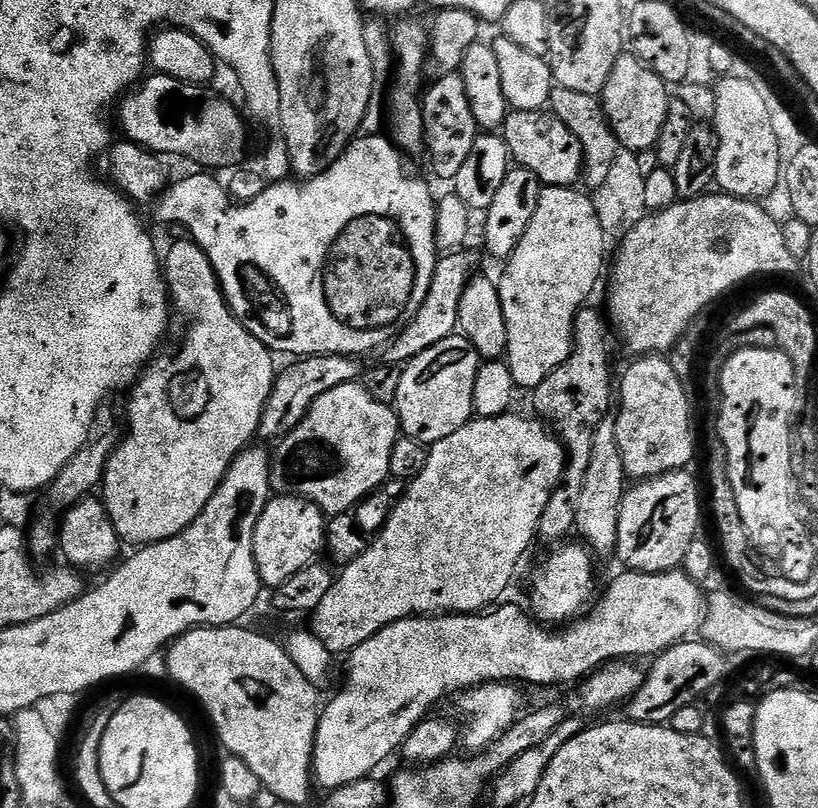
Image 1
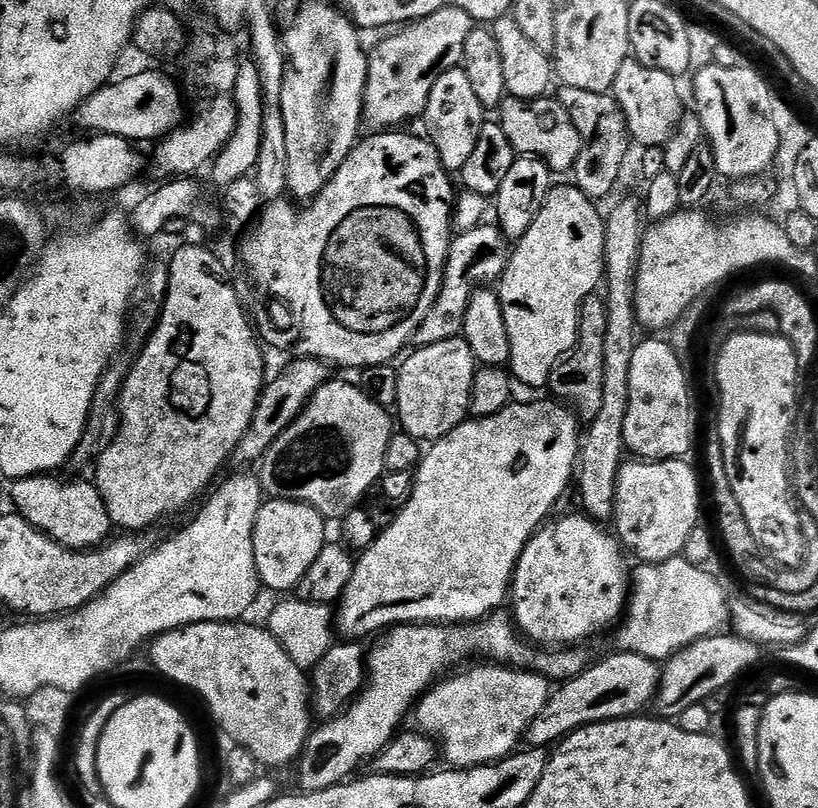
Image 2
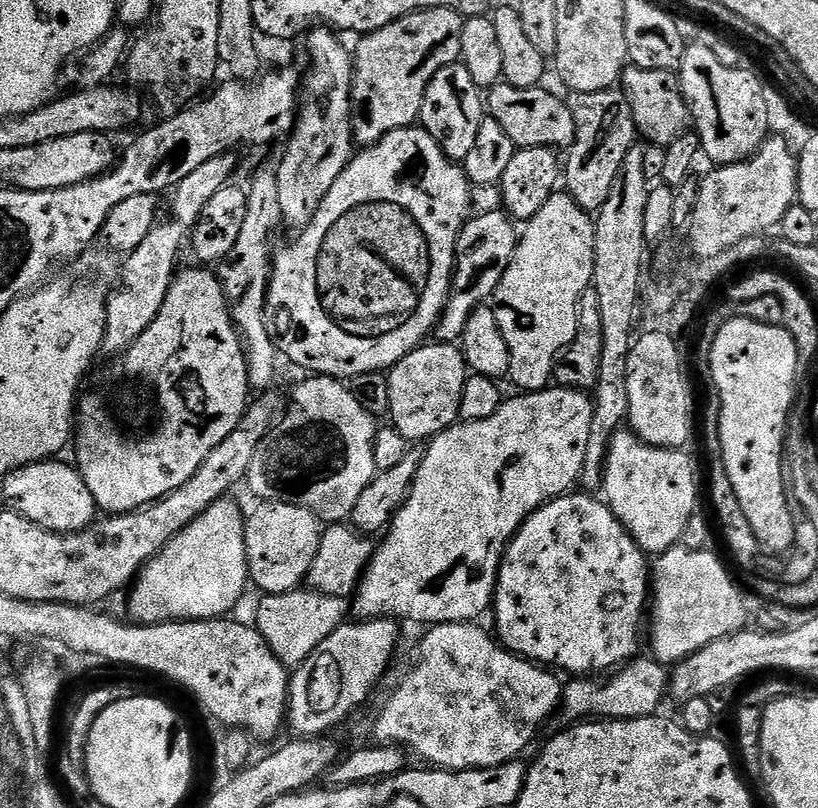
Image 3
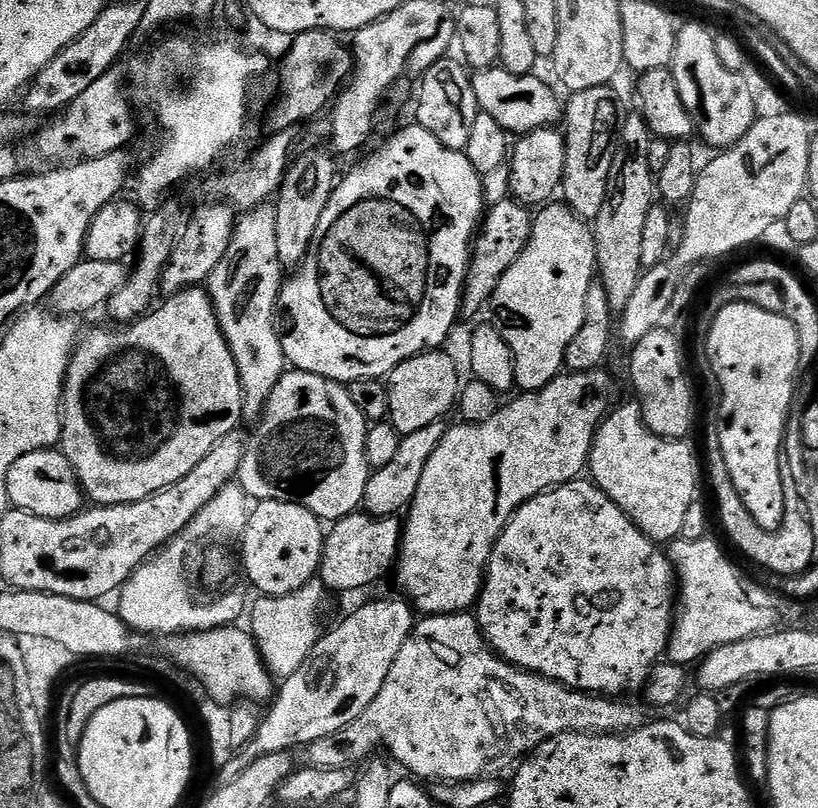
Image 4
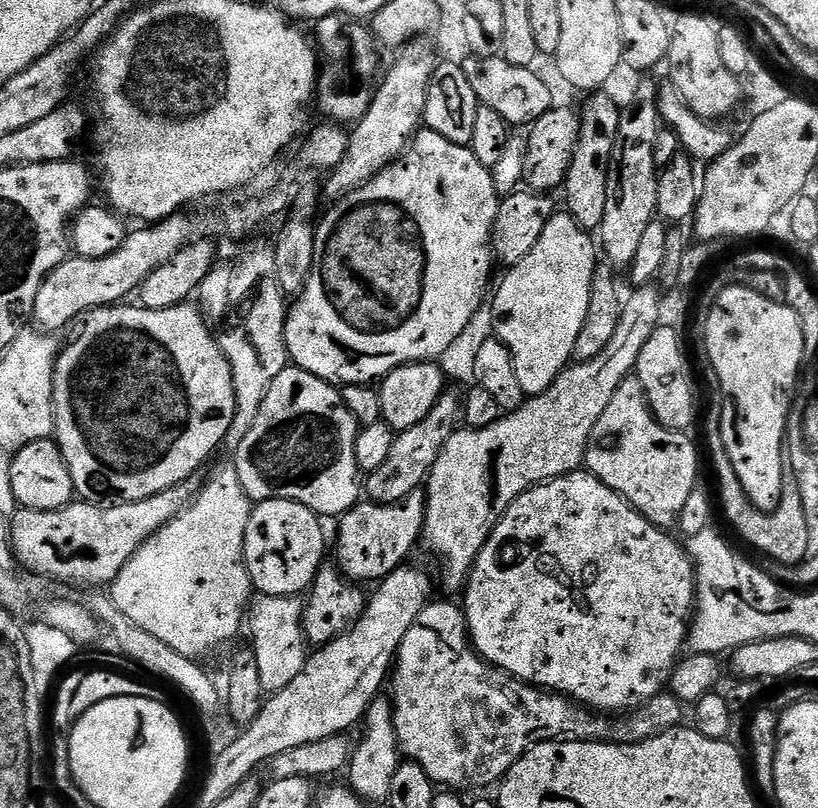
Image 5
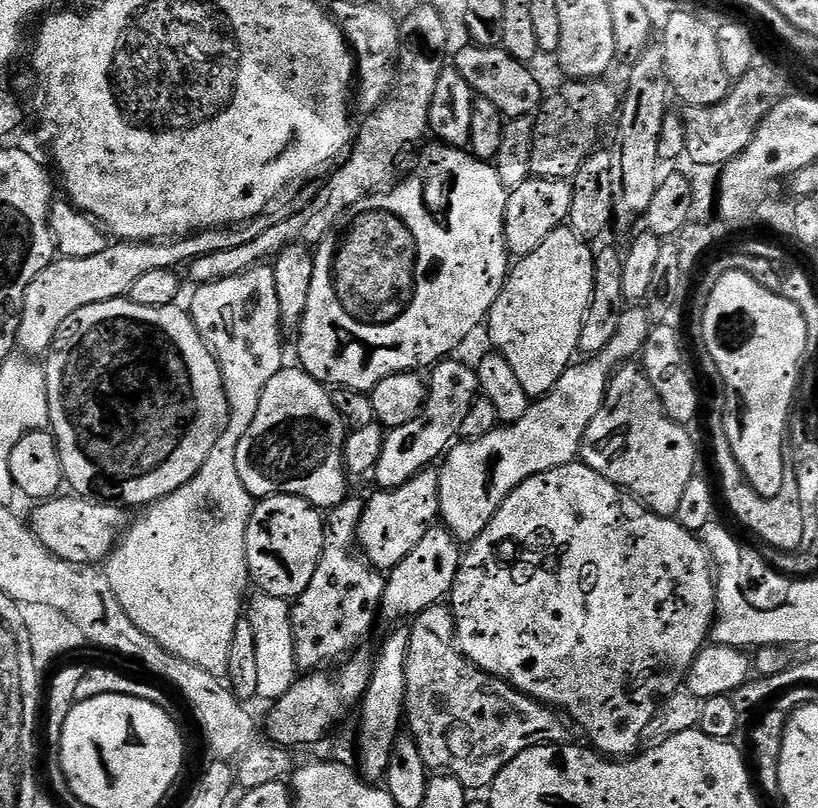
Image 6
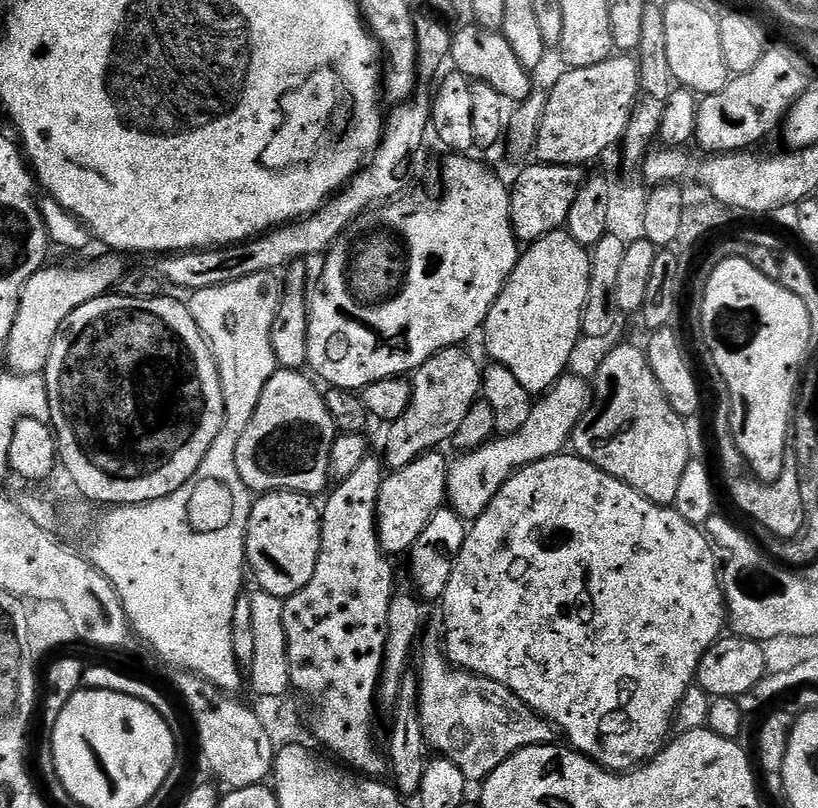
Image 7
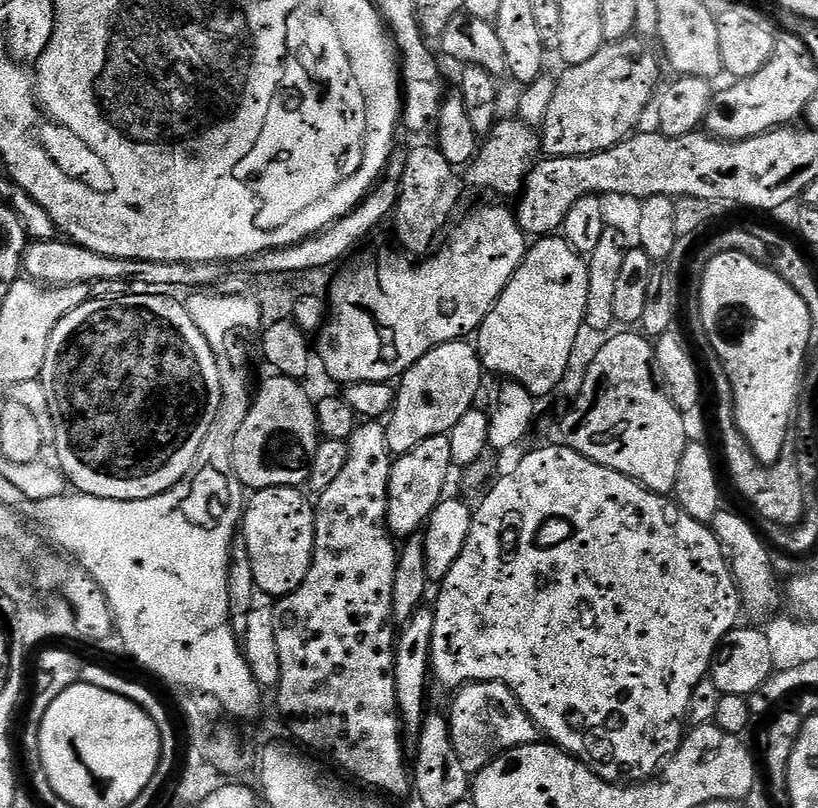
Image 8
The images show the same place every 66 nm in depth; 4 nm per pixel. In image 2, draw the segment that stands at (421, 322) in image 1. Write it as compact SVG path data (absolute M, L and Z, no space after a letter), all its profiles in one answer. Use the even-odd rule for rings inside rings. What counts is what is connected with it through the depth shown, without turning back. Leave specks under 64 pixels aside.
M485 222L474 230L459 233L448 246L448 261L444 267L438 298L434 298L430 314L422 318L422 326L418 326L418 330L412 335L411 343L416 348L425 348L434 346L434 342L457 339L464 331L466 306L470 298L479 288L495 285L499 281L504 268L508 265L509 255L509 241L504 239L495 223Z

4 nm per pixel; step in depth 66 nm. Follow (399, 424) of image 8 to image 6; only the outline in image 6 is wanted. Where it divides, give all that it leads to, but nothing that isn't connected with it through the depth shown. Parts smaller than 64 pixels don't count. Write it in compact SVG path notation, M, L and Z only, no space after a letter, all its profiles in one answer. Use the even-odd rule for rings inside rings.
M445 358L431 369L432 377L429 375L426 380L428 397L424 399L420 413L385 435L382 454L374 473L377 489L406 486L406 482L410 482L410 478L414 478L422 469L433 467L460 436L462 421L476 401L480 383L475 367L456 359Z

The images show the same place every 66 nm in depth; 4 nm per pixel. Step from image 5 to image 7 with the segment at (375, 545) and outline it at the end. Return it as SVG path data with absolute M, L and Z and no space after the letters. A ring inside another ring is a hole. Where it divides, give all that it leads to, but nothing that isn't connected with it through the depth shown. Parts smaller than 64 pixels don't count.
M440 450L427 452L410 462L410 466L397 468L385 475L378 494L376 533L382 550L387 552L389 557L396 558L399 552L411 553L419 535L430 525L431 518L440 508L445 507L450 460L442 453Z

